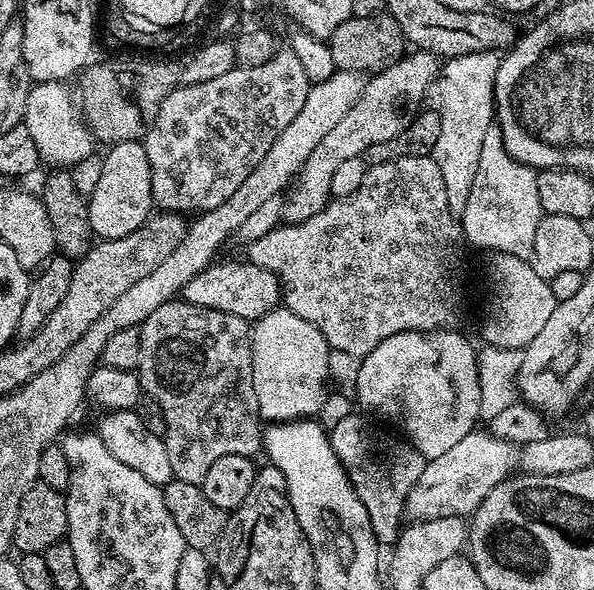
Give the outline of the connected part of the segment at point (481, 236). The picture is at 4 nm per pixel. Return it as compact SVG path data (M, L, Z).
M491 125L484 133L471 194L459 215L466 243L493 254L528 259L535 244L535 228L539 228L542 217L537 171L510 156L503 144L501 127Z

